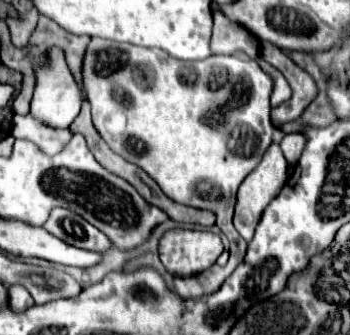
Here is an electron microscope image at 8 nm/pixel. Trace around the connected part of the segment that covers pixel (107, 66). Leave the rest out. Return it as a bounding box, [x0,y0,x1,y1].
[83,37,275,299]

